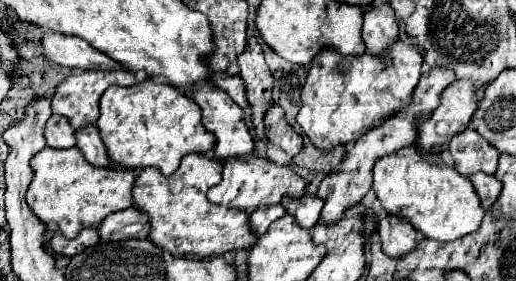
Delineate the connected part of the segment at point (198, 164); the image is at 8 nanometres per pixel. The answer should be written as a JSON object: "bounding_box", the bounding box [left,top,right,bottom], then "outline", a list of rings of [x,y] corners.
{"bounding_box":[98,153,257,257],"outline":[[[191,153],[185,159],[181,159],[179,169],[169,177],[161,175],[159,169],[153,167],[141,169],[133,187],[133,203],[137,209],[129,207],[109,215],[98,228],[101,239],[103,241],[128,239],[121,229],[129,223],[147,223],[149,215],[151,223],[149,239],[153,239],[155,245],[161,245],[163,249],[171,251],[177,257],[189,253],[209,257],[237,249],[249,251],[257,243],[257,237],[253,235],[247,211],[221,207],[207,199],[207,191],[221,181],[221,167],[223,165],[219,161],[211,161],[205,155]]]}

